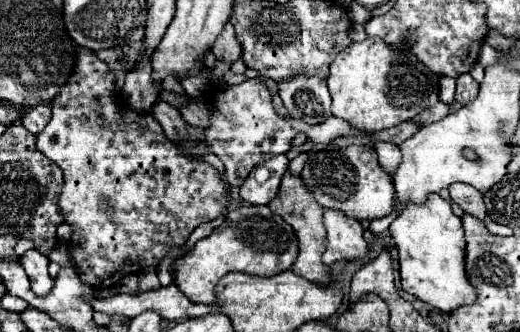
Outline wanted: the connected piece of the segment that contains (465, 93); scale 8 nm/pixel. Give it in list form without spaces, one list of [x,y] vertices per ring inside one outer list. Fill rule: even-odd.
[[[470,73],[460,75],[456,79],[456,101],[460,105],[466,105],[466,103],[474,101],[476,95],[478,95],[478,89],[480,89],[480,83],[476,83]]]

